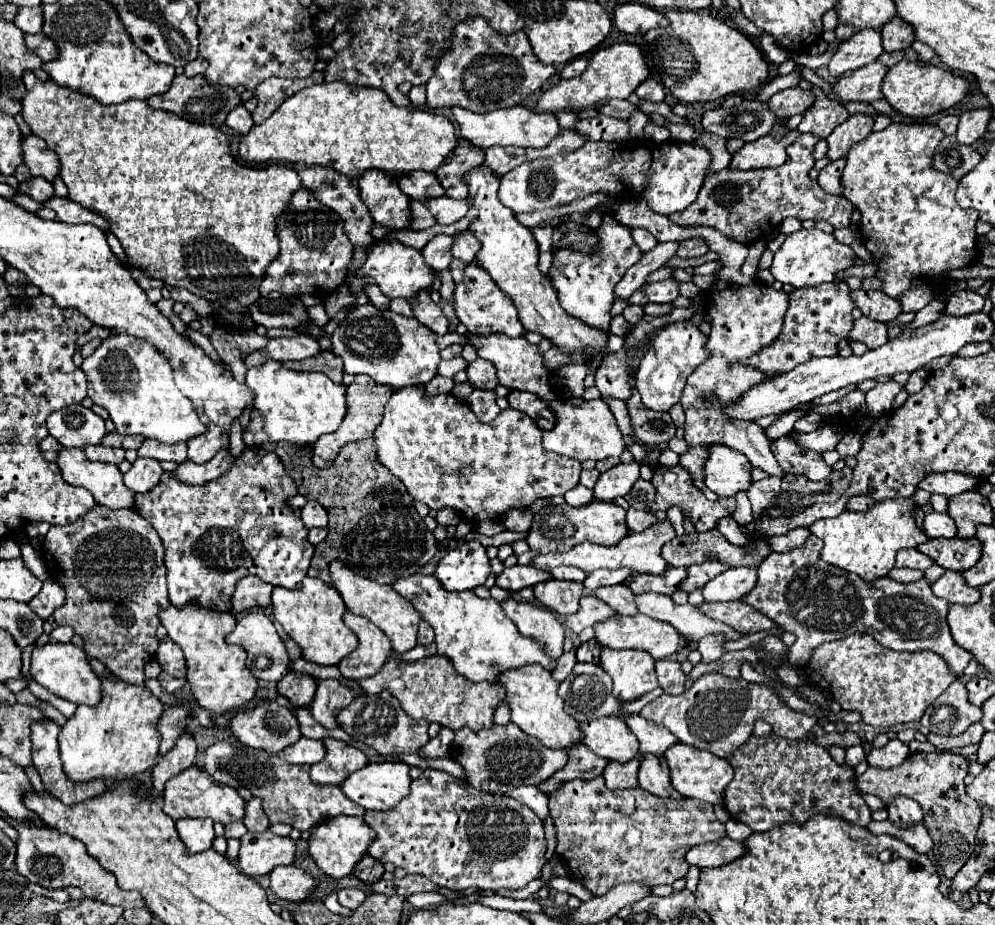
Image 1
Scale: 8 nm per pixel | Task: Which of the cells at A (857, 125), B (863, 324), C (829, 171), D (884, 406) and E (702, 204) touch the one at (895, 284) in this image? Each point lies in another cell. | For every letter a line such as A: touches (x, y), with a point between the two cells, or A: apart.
A: touches (858, 142)
B: apart
C: touches (841, 175)
D: apart
E: touches (848, 200)

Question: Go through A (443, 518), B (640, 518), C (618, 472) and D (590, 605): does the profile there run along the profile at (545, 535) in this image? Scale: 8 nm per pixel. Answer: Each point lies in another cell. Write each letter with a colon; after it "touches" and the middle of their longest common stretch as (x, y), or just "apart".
A: apart
B: touches (626, 522)
C: touches (603, 500)
D: apart

